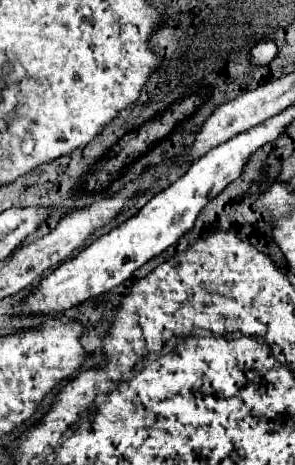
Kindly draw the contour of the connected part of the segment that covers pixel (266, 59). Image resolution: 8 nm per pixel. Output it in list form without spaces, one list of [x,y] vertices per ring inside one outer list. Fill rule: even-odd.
[[[265,42],[265,44],[255,46],[255,48],[251,50],[253,64],[257,64],[257,66],[265,66],[265,64],[269,64],[275,56],[277,56],[277,46],[275,46],[273,42]]]

